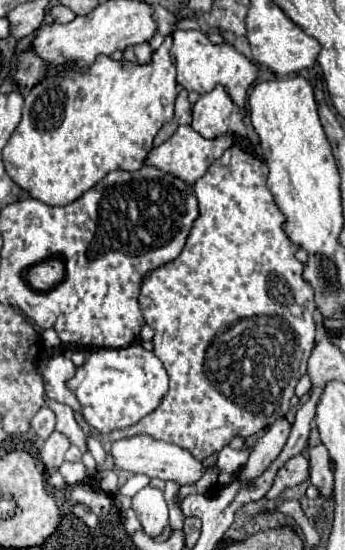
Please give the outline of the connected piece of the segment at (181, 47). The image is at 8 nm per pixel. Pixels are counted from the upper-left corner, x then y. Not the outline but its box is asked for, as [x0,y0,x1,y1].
[171,30,259,114]

